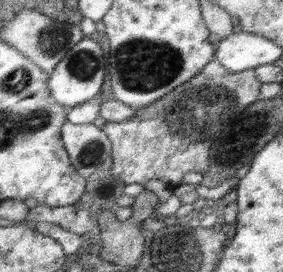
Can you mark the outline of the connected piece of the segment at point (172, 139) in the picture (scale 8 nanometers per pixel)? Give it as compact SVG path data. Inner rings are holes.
M214 58L195 78L145 107L143 114L119 123L107 121L101 130L112 143L111 174L119 176L126 185L144 185L150 179L159 178L173 189L175 185L183 184L186 173L205 172L209 168L209 150L215 142L211 139L223 131L225 121L231 121L233 115L261 97L259 80L255 70L227 71Z

